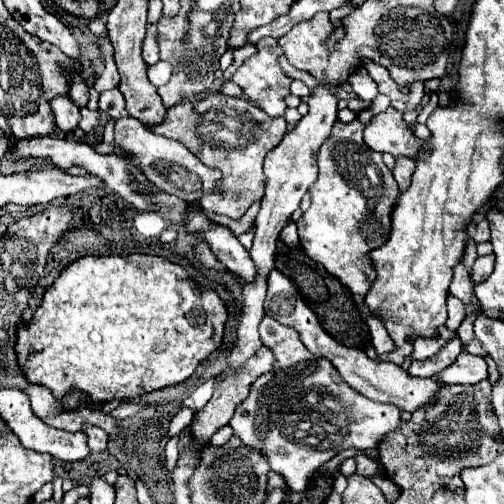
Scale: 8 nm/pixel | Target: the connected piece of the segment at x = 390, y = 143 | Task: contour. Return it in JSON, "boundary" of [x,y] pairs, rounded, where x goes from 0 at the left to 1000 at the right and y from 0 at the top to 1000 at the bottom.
{"boundary":[[[778,210],[742,230],[722,258],[722,282],[746,302],[774,302],[778,310],[821,310],[837,290],[837,278],[821,270],[813,250],[802,242],[798,222]]]}

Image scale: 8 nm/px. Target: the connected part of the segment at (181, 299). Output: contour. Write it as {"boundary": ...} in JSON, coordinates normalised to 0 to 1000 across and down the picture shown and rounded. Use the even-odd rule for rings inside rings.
{"boundary":[[[254,504],[254,508],[167,508],[151,520],[143,520],[119,548],[115,556],[91,575],[83,603],[67,619],[67,631],[56,643],[36,647],[36,683],[32,683],[32,702],[36,718],[48,730],[48,742],[60,758],[95,766],[111,790],[127,790],[139,774],[155,770],[167,782],[175,782],[187,798],[210,798],[210,794],[242,794],[242,790],[270,790],[290,778],[329,770],[353,758],[365,758],[377,750],[429,690],[440,687],[440,667],[444,667],[444,643],[452,635],[452,611],[444,595],[417,571],[405,571],[385,560],[369,544],[369,536],[357,524],[337,520],[333,512],[321,508],[298,508],[298,504]]]}

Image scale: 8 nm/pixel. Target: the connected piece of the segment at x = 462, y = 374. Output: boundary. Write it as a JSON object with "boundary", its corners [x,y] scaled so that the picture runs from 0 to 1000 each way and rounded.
{"boundary":[[[917,698],[897,726],[877,734],[869,742],[869,754],[877,762],[944,762],[952,754],[968,750],[968,726],[952,706],[937,706],[929,698]]]}

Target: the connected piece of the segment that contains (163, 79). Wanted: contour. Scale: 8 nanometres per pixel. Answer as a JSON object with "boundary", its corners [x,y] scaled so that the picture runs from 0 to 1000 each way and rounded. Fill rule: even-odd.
{"boundary":[[[310,123],[306,131],[294,131],[294,159],[306,167],[306,171],[321,171],[333,163],[341,147],[341,131],[333,123]]]}

